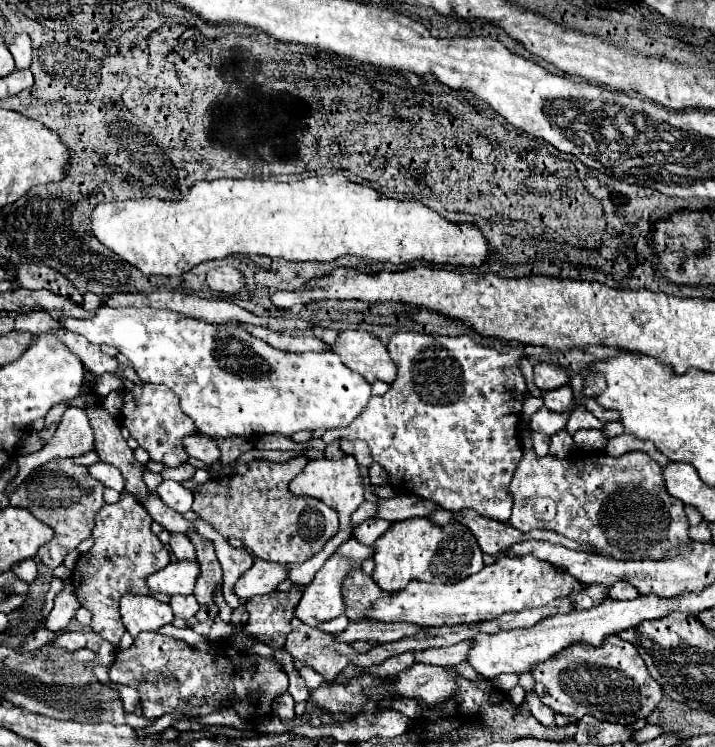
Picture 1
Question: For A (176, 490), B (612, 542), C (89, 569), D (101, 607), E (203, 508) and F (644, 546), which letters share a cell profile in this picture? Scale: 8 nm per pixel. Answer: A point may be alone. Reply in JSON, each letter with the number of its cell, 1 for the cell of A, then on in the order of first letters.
{"A":1,"B":2,"C":3,"D":3,"E":4,"F":2}

